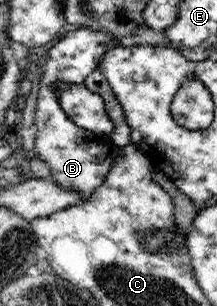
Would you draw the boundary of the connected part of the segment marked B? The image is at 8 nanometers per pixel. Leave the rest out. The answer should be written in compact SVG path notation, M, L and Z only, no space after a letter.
M85 28L67 32L53 47L43 64L44 72L36 100L35 154L48 163L50 180L62 191L78 193L90 201L103 186L110 165L121 155L120 146L114 144L109 134L82 129L63 111L60 92L68 84L82 84L91 72L98 70L107 50L119 45L119 40L105 33L94 33Z

